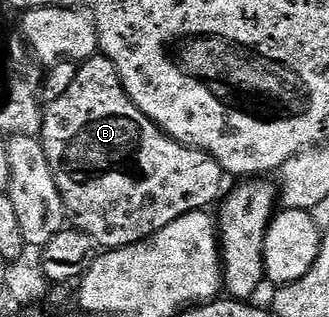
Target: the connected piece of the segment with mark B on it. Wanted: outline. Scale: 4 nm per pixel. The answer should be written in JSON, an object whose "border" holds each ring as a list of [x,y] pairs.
{"border":[[[94,57],[84,60],[78,66],[75,81],[71,81],[71,89],[67,89],[67,93],[63,93],[63,97],[59,97],[59,101],[48,104],[43,112],[44,119],[42,121],[42,131],[39,138],[47,155],[47,161],[49,162],[51,173],[55,179],[55,185],[61,194],[68,222],[71,224],[72,230],[87,233],[87,237],[91,237],[98,248],[112,249],[115,247],[135,245],[139,241],[143,241],[147,237],[159,233],[159,229],[163,229],[175,221],[176,218],[183,217],[187,213],[195,213],[196,211],[204,211],[212,208],[212,203],[214,202],[214,206],[222,198],[223,190],[221,191],[221,179],[223,180],[223,172],[221,166],[207,152],[195,151],[192,147],[185,147],[181,143],[175,142],[164,131],[160,131],[129,100],[127,93],[121,87],[121,81],[117,77],[117,71],[114,70],[109,60],[104,57]]]}

